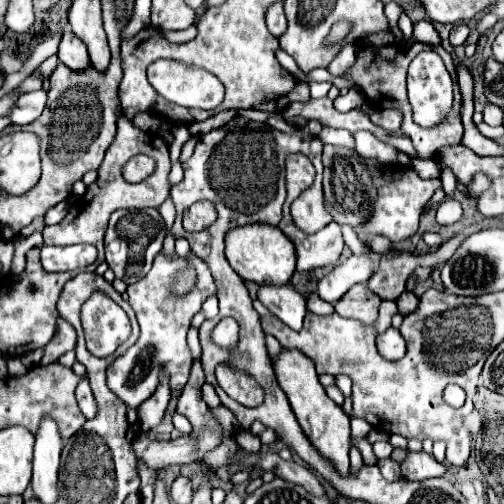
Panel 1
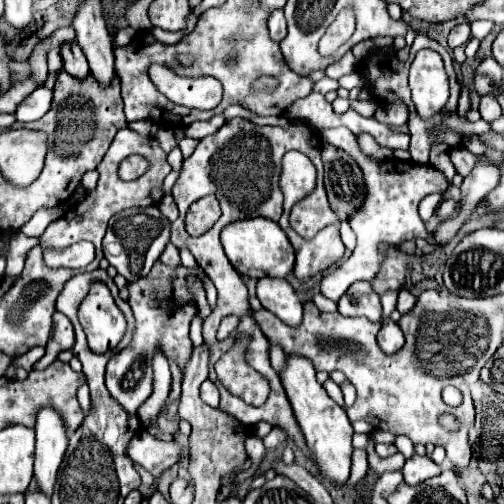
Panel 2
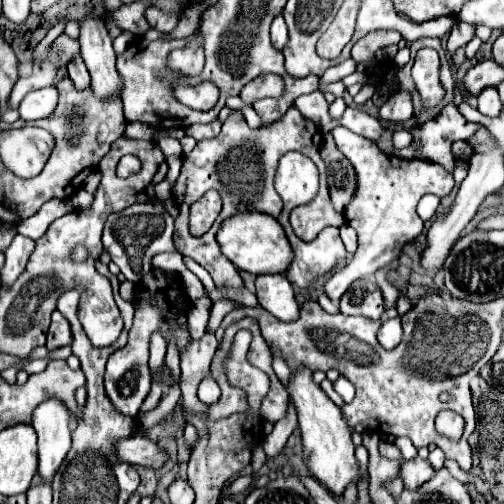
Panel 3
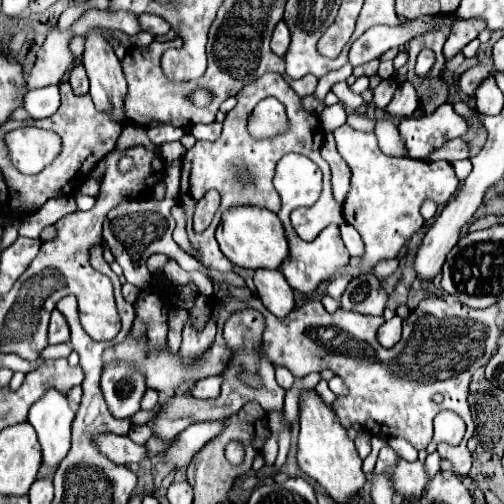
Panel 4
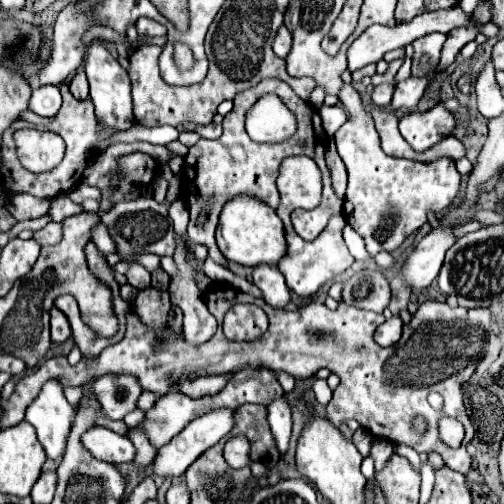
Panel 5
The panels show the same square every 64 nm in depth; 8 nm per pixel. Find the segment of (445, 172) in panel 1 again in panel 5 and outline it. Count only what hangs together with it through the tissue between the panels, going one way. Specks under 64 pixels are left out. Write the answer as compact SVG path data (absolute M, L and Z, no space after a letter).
M436 104L428 112L406 114L400 120L400 134L416 152L432 148L442 138L452 136L454 130L456 118L444 104Z

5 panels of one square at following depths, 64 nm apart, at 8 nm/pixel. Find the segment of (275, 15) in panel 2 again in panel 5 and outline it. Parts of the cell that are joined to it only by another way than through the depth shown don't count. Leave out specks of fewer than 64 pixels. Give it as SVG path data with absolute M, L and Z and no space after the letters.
M280 26L280 28L278 28L278 34L276 34L274 42L272 42L274 54L280 56L280 58L286 58L286 54L290 52L290 44L292 44L292 36L290 36L288 28L286 28L286 26Z

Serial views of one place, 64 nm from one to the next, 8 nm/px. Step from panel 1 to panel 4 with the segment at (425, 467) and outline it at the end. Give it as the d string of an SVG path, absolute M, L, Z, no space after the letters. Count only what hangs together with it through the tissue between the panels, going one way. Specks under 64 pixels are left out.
M400 460L394 466L392 484L394 484L394 490L398 490L400 494L410 496L410 498L420 496L426 482L428 482L428 474L426 474L426 468L420 460L416 460L416 462Z

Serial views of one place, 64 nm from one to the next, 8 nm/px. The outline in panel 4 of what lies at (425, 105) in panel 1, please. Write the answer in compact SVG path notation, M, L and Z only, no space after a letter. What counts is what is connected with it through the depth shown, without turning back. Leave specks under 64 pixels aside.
M422 50L418 54L418 60L416 60L416 74L420 78L428 78L434 62L436 62L436 54L432 50Z

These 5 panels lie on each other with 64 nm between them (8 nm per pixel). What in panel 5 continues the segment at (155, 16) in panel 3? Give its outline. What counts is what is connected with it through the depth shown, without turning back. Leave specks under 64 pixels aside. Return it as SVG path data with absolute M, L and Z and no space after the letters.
M140 18L136 22L136 28L138 28L138 34L144 34L144 36L166 36L166 28L152 18Z

